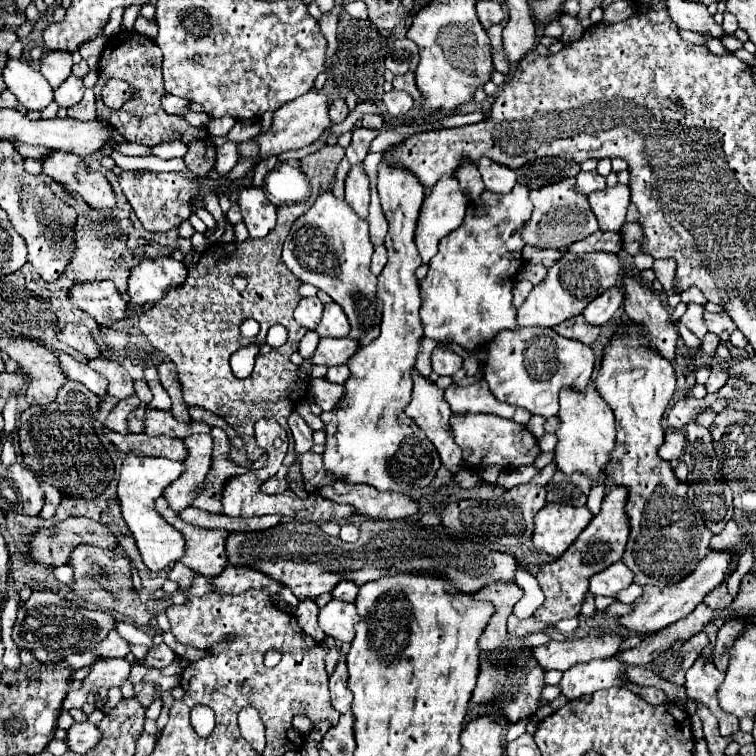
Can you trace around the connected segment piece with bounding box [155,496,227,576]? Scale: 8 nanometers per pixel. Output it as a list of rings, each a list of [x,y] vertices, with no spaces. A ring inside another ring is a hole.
[[[165,498],[155,500],[157,512],[181,534],[185,534],[185,556],[181,556],[181,562],[195,572],[203,576],[217,576],[227,566],[225,556],[225,530],[217,528],[197,528],[185,524],[165,502]]]

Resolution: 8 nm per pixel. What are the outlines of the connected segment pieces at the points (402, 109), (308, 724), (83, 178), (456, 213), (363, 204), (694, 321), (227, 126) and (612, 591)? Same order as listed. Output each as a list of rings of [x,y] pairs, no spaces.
[[[391,90],[391,92],[385,92],[385,94],[383,94],[383,104],[385,104],[387,112],[397,118],[397,116],[403,116],[405,112],[411,110],[413,98],[411,98],[407,92]]]
[[[295,715],[292,720],[293,726],[303,734],[303,736],[308,736],[310,732],[313,730],[314,726],[312,722],[305,715]]]
[[[53,150],[41,160],[43,174],[61,182],[63,188],[77,192],[87,204],[95,208],[113,208],[115,194],[101,172],[91,170],[81,156]]]
[[[443,176],[431,190],[431,194],[423,200],[423,206],[421,206],[421,214],[419,214],[419,220],[417,220],[417,232],[415,232],[415,244],[417,244],[417,250],[423,258],[425,264],[429,264],[429,260],[437,254],[437,244],[443,236],[447,236],[449,232],[453,232],[461,222],[463,222],[463,216],[465,216],[465,210],[467,210],[467,198],[463,196],[461,188],[459,188],[459,182],[455,178],[447,178]]]
[[[351,166],[345,180],[345,202],[357,212],[359,218],[367,216],[369,206],[369,180],[361,166]]]
[[[689,304],[687,312],[679,320],[683,326],[687,326],[697,338],[703,338],[707,334],[705,322],[703,322],[703,306],[699,304]]]
[[[223,116],[223,118],[211,118],[207,122],[207,132],[213,136],[225,136],[231,128],[233,128],[235,120],[231,116]]]
[[[615,562],[599,574],[591,576],[591,592],[601,596],[615,598],[621,590],[625,590],[633,582],[633,572],[623,562]]]

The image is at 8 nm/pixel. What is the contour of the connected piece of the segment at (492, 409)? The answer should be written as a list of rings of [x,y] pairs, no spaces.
[[[485,380],[469,386],[469,388],[461,388],[461,386],[449,386],[445,400],[451,404],[451,410],[454,414],[495,414],[501,418],[509,418],[515,420],[519,424],[527,424],[531,414],[525,412],[523,408],[499,402],[489,386],[485,384]]]

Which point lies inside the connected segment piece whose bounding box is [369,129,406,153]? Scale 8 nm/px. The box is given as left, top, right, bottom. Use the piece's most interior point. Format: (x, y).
(384, 141)

